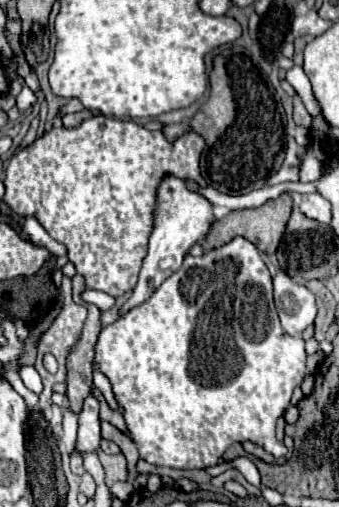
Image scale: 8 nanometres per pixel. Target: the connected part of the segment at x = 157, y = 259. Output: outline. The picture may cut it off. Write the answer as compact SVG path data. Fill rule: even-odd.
M167 176L161 180L159 190L157 190L157 208L153 214L153 230L149 236L149 248L147 248L147 256L141 266L139 282L133 288L131 298L119 310L119 316L129 312L131 308L143 304L161 286L163 280L167 280L173 272L177 272L181 268L181 260L191 250L191 246L207 234L211 220L213 220L211 204L203 196L187 190L183 180L179 180L175 176Z

